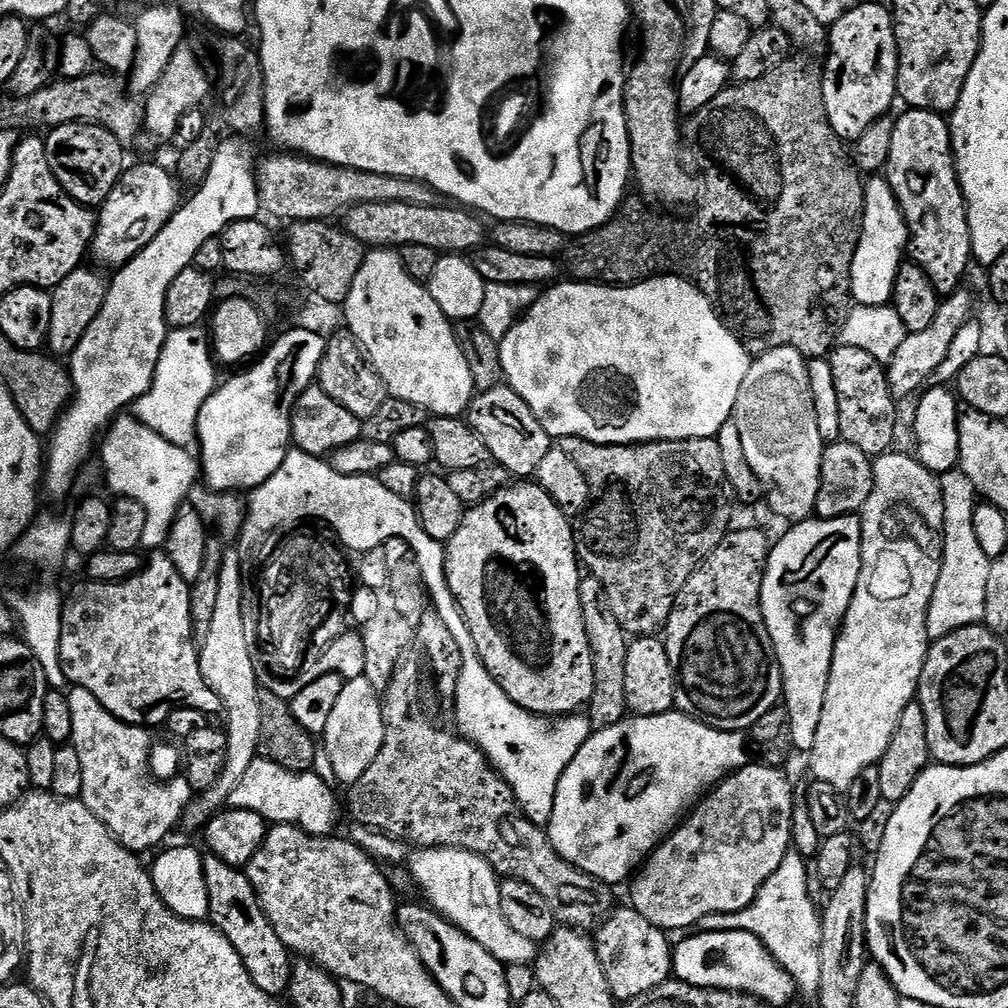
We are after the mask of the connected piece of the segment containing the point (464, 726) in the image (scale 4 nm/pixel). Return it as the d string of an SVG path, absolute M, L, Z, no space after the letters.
M447 590L436 592L433 596L431 593L430 604L442 622L446 622L450 634L454 634L454 642L460 644L464 659L456 691L456 727L471 744L477 744L497 774L508 783L510 790L514 790L528 819L541 826L547 825L552 817L552 803L560 776L566 766L570 766L578 750L582 750L584 743L592 737L594 729L591 720L584 714L549 718L519 708L480 661L454 594Z

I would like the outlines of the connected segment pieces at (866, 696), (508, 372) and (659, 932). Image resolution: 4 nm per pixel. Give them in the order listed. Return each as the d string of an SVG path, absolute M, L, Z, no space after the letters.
M899 450L886 452L882 456L875 457L872 469L876 475L874 486L870 490L870 498L866 498L864 511L859 513L860 529L862 530L862 558L860 559L858 586L854 590L854 598L844 615L844 622L840 626L840 635L836 638L834 658L830 666L830 678L826 686L826 702L822 702L822 722L818 722L818 734L814 737L814 746L810 753L813 772L811 775L822 782L830 782L830 786L834 786L843 793L847 793L848 788L854 786L856 779L866 769L879 765L890 746L890 740L894 738L894 732L902 718L902 710L906 710L906 706L917 699L920 679L922 678L922 666L926 662L930 647L928 631L926 630L928 607L930 606L930 598L934 594L934 586L938 586L938 574L942 570L942 558L944 557L944 503L940 493L939 479L927 466L921 464L915 455L903 456Z
M657 276L654 280L646 280L640 284L629 284L627 286L613 286L610 284L601 284L599 282L568 282L572 284L560 284L549 287L545 294L537 295L536 301L532 303L531 308L516 321L516 325L508 331L506 338L499 341L500 357L502 358L502 370L504 371L504 380L507 387L513 388L517 394L524 398L526 406L530 406L530 410L534 410L534 414L538 418L538 422L549 436L559 438L561 436L573 436L574 438L582 438L589 440L595 444L649 444L655 440L710 440L719 437L722 426L726 426L728 420L733 419L736 411L736 403L738 402L738 390L742 390L742 382L748 373L748 365L750 363L750 354L744 349L740 339L731 332L727 326L724 325L720 315L717 314L716 309L713 308L704 293L700 289L695 288L689 280L680 280L677 276Z
M631 906L619 908L617 907L595 929L594 943L613 996L617 1001L627 1002L642 994L650 994L650 990L673 979L674 948L671 943L668 945L668 940L664 937L667 936L665 929L654 926L649 920L642 918L642 914L638 914Z

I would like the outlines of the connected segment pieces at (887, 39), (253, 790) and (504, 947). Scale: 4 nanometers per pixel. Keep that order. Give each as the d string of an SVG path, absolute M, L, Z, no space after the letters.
M857 3L837 24L831 25L830 35L826 40L828 61L824 64L824 109L828 115L830 126L839 140L855 142L884 116L893 110L892 103L897 103L896 71L900 65L900 56L896 53L896 25L891 11L888 12L880 4Z
M258 758L250 762L250 770L246 770L238 786L234 786L228 796L228 804L258 814L269 825L292 824L312 836L331 836L334 832L332 827L336 824L336 796L331 786L316 775L315 771L286 770L273 760Z
M422 848L413 853L410 871L415 887L424 891L423 899L435 911L455 928L462 929L470 938L474 938L478 946L490 950L490 954L494 954L501 964L535 965L537 941L518 934L514 926L506 922L500 897L501 877L484 861L484 857L461 848Z

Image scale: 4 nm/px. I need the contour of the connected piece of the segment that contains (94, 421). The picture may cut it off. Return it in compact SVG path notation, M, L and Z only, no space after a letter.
M217 158L216 161L210 166L210 174L206 174L206 178L200 181L198 187L195 189L196 192L192 197L185 199L183 203L177 207L175 214L168 219L166 226L162 229L159 234L156 235L153 240L151 240L137 256L128 261L127 264L123 265L119 269L120 272L116 277L111 277L110 283L108 285L108 293L106 294L106 302L102 306L102 310L98 314L98 318L94 318L94 322L90 322L90 330L86 330L86 334L82 338L82 342L78 342L78 346L70 354L70 375L72 377L72 399L67 408L64 409L64 413L60 416L59 420L56 422L55 428L52 429L50 433L50 439L52 441L47 441L46 444L46 467L42 472L42 488L43 491L48 491L54 499L60 500L72 487L75 486L76 480L76 471L84 464L84 459L88 455L93 455L94 444L92 448L92 439L96 435L99 437L101 433L105 431L111 425L112 421L116 419L117 416L121 415L125 411L124 408L132 400L132 383L136 380L136 352L144 352L148 348L148 344L159 345L160 340L160 331L165 331L166 321L164 315L166 314L166 294L170 290L170 282L174 282L174 278L178 278L178 274L182 274L182 270L193 267L196 255L198 254L198 249L205 244L207 240L214 240L219 237L221 232L225 232L229 224L238 222L239 220L255 220L261 215L262 209L260 206L260 195L258 194L258 186L256 185L256 168L254 164L251 164L248 160L224 160L224 158Z

